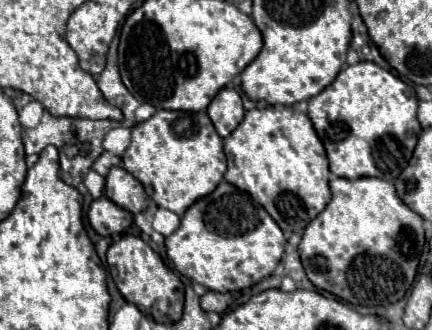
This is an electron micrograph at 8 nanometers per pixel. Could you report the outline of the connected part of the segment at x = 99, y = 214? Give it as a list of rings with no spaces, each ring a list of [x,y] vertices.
[[[106,196],[98,198],[92,202],[90,210],[88,210],[88,218],[90,218],[90,224],[92,228],[100,234],[100,236],[114,236],[114,234],[122,234],[126,232],[132,222],[134,222],[134,216],[116,206],[112,200],[108,200]]]

